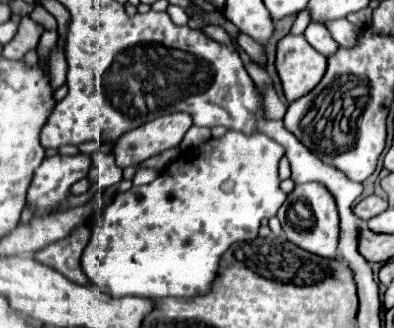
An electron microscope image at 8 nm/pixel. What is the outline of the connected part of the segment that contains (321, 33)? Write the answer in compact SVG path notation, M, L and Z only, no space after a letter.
M311 22L305 30L305 38L307 42L321 54L329 56L331 52L335 52L337 48L337 42L329 36L329 30L323 26L323 24L317 24L317 22Z

